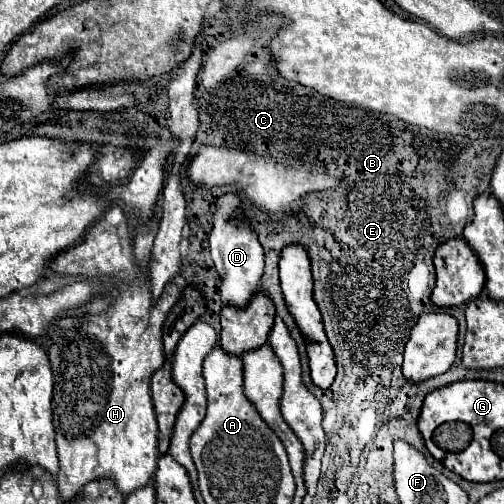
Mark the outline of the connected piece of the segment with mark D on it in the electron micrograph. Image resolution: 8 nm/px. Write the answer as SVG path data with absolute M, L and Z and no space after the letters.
M223 194L217 200L217 212L213 220L213 230L209 234L211 258L221 276L221 298L225 304L245 308L251 296L259 290L263 276L263 248L257 240L255 230L243 220L241 200L235 194Z

